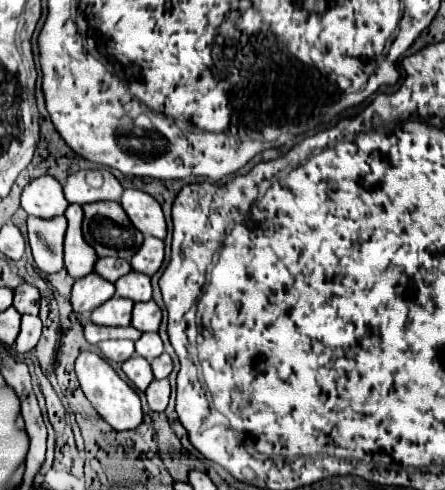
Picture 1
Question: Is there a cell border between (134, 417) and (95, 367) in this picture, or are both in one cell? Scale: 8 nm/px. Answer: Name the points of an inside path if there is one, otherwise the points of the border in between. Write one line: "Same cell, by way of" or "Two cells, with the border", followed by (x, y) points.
Same cell, by way of (134, 408)

